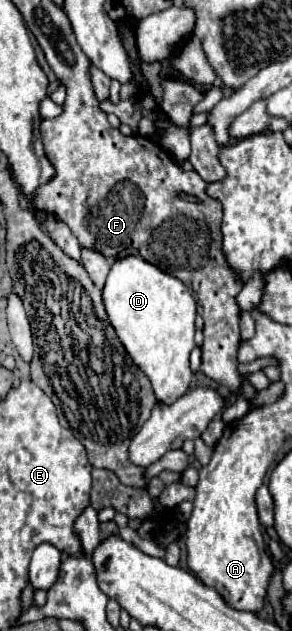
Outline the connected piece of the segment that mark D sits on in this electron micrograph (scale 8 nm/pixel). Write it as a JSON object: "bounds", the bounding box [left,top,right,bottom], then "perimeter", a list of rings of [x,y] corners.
{"bounds":[102,256,196,404],"perimeter":[[[126,256],[112,264],[102,296],[118,340],[150,380],[156,398],[164,404],[172,404],[178,396],[184,396],[194,376],[188,358],[194,350],[196,300],[188,288],[140,256]]]}

